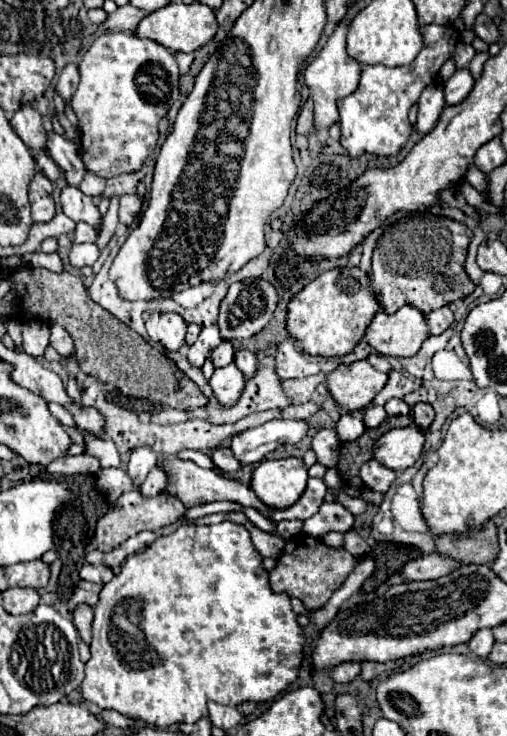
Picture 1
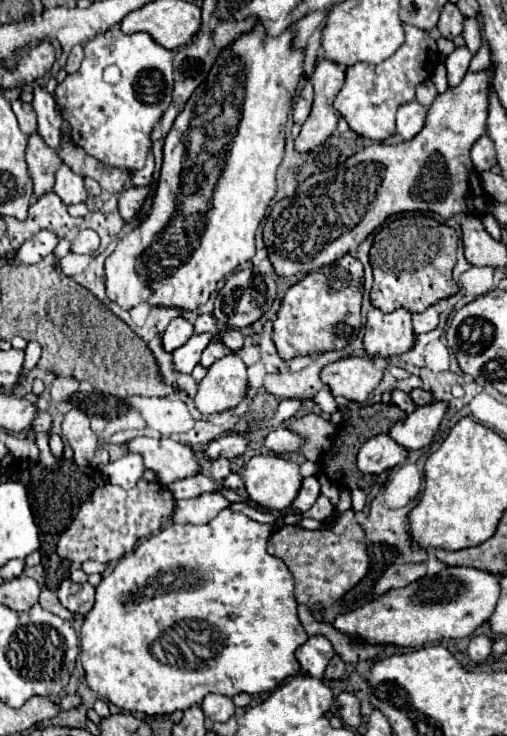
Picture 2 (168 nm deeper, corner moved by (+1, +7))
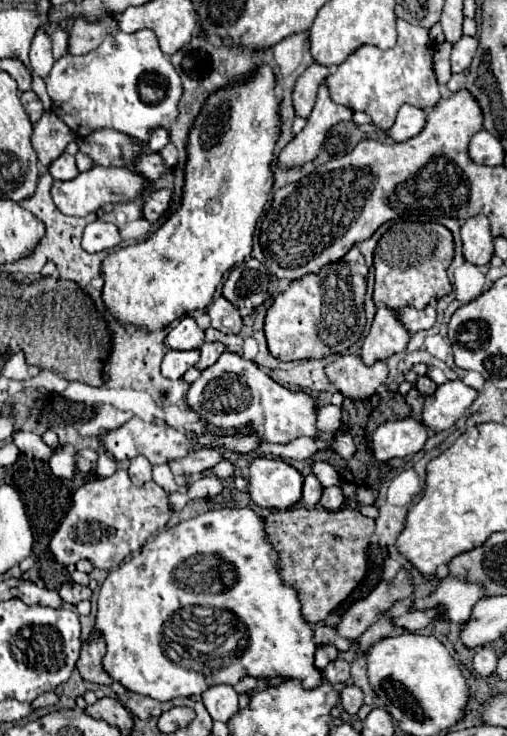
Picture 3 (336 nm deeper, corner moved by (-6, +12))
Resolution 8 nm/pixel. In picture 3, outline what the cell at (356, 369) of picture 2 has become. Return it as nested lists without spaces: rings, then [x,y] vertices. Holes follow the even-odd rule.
[[[357,354],[339,356],[325,368],[325,374],[335,388],[353,400],[365,400],[373,396],[375,390],[385,382],[387,372],[389,368],[383,360],[367,366]]]

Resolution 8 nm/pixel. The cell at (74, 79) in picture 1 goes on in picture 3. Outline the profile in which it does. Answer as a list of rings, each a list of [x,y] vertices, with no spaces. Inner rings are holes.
[[[81,18],[75,20],[67,50],[71,54],[85,54],[85,52],[91,52],[93,48],[97,48],[103,42],[105,34],[107,34],[109,22],[111,22],[111,18],[107,18],[103,22],[95,22],[95,24],[89,24]]]

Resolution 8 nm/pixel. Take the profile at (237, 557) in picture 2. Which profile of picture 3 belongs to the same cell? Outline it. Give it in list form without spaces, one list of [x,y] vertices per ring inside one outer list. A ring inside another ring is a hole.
[[[219,508],[219,510],[209,510],[205,514],[199,514],[195,518],[189,518],[185,522],[179,522],[173,528],[159,532],[151,540],[147,540],[145,546],[137,554],[133,554],[129,562],[121,564],[117,570],[111,570],[99,590],[95,630],[105,638],[105,644],[107,644],[107,652],[103,656],[105,672],[115,682],[119,682],[125,690],[141,694],[141,696],[149,696],[159,702],[169,702],[181,696],[187,698],[187,696],[203,694],[207,688],[217,686],[217,684],[235,686],[245,676],[299,678],[305,688],[315,688],[321,682],[321,672],[313,666],[313,654],[317,646],[313,638],[313,628],[303,620],[299,608],[301,604],[299,604],[297,590],[285,584],[285,580],[281,580],[281,572],[277,568],[277,552],[273,552],[273,544],[269,544],[269,534],[265,532],[265,520],[259,514],[255,514],[251,508]]]

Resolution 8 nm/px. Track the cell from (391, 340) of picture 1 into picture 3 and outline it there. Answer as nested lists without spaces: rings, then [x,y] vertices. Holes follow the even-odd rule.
[[[377,306],[375,320],[371,330],[361,346],[361,358],[367,366],[377,360],[385,360],[397,352],[403,352],[409,344],[409,330],[401,324],[401,316],[397,310],[387,306]]]

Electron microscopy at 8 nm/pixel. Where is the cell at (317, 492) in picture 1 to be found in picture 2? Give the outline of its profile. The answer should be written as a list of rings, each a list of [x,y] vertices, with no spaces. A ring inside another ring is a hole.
[[[308,477],[308,479],[302,481],[302,487],[300,487],[292,507],[296,511],[308,511],[314,505],[314,501],[318,499],[318,495],[320,495],[320,483],[318,483],[318,479],[316,477]]]

